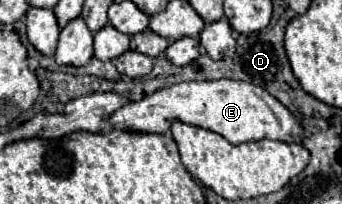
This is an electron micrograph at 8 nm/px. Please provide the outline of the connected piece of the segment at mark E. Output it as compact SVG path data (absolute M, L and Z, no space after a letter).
M228 78L208 82L180 82L148 94L140 102L130 102L110 116L110 124L114 128L158 134L164 134L172 120L212 130L232 144L260 142L264 138L290 144L302 142L306 138L306 130L300 126L300 120L282 102L272 98L268 90L250 82L236 82Z

